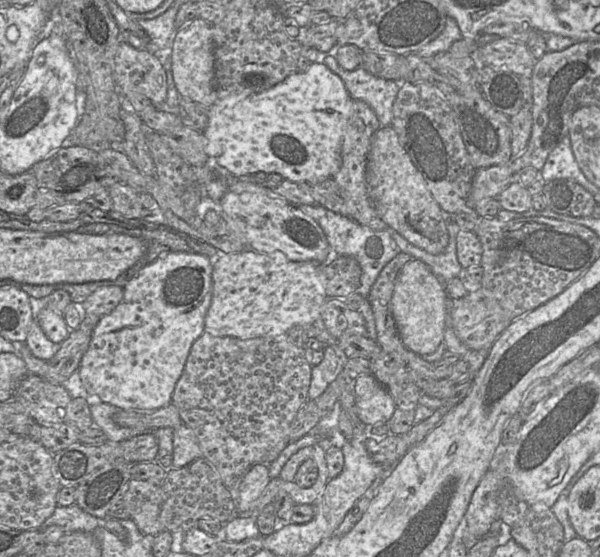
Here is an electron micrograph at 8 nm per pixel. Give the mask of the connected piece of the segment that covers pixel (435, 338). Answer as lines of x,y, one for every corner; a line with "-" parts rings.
412,259
401,269
391,299
392,315
403,345
423,356
433,353
443,340
446,292
445,284
423,261

